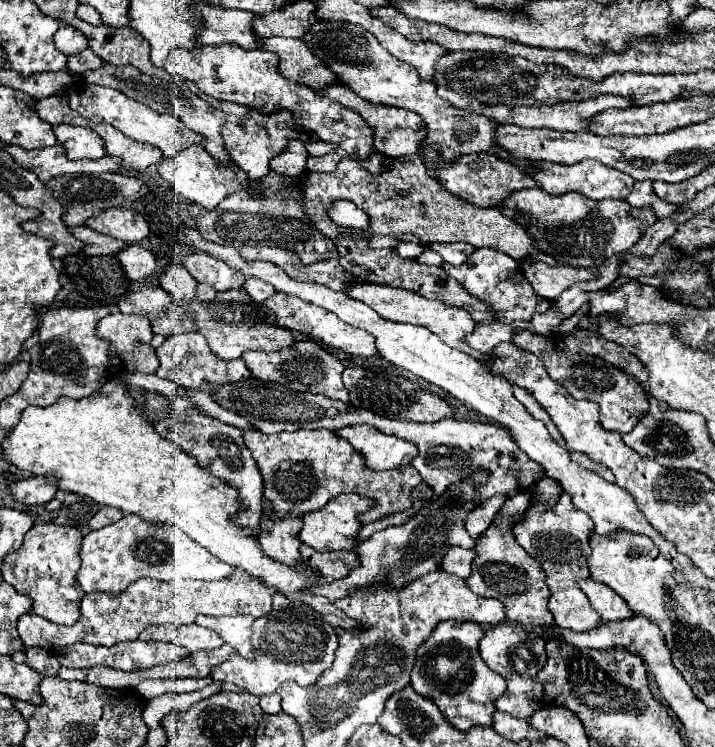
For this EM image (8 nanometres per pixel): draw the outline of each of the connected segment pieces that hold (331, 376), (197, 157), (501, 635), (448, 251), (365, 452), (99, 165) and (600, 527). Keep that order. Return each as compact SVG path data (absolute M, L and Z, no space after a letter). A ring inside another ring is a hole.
M296 340L290 348L280 348L278 352L244 352L242 360L246 362L252 376L258 380L284 384L298 392L318 390L332 400L348 402L348 390L342 384L344 364L314 340Z
M190 144L182 154L174 156L172 160L160 160L158 162L158 174L168 180L176 192L180 192L184 198L204 206L206 210L214 210L228 194L248 188L248 176L240 170L240 172L232 172L226 166L222 166L220 162L216 162L202 144Z
M496 624L484 632L484 638L480 640L480 656L486 662L488 668L498 672L508 688L506 692L494 702L496 710L506 712L516 718L530 718L538 708L542 708L542 684L536 678L536 674L544 668L546 664L546 652L544 652L546 640L540 634L526 632L518 624Z
M452 242L452 244L430 244L428 246L430 250L434 250L434 252L438 252L442 258L444 258L444 262L448 262L448 264L454 264L454 266L458 266L458 264L462 264L472 252L474 252L474 248L470 246L470 244L466 244L466 242Z
M348 426L334 432L338 438L344 438L352 448L362 454L368 468L390 470L406 466L416 456L416 446L400 440L396 436L386 436L372 426Z
M62 144L42 150L24 150L20 146L4 146L4 150L26 170L32 170L42 182L48 182L58 174L102 174L120 170L120 160L104 156L100 160L68 160Z
M184 226L184 234L186 234L186 246L180 250L180 254L170 262L168 270L164 274L158 276L158 282L162 288L166 288L176 300L188 300L188 298L194 298L196 294L196 282L194 278L188 274L188 270L184 268L182 264L182 256L188 254L188 252L194 252L194 250L202 250L226 264L230 264L230 268L234 270L240 270L244 276L252 276L252 278L260 278L264 282L270 282L278 292L284 292L284 294L294 294L298 296L300 300L304 302L310 302L310 304L318 304L322 306L324 310L336 314L340 320L356 326L356 328L362 328L366 332L370 332L374 338L376 338L376 348L380 352L380 356L436 386L440 386L442 390L450 392L454 398L458 398L460 402L466 402L470 406L476 408L476 412L480 412L482 416L488 416L492 418L492 422L508 428L512 440L522 448L522 452L526 452L526 456L534 462L538 462L546 476L548 478L554 478L558 480L558 484L562 484L562 490L568 492L574 500L574 506L582 512L586 512L592 520L594 520L594 532L606 536L610 534L612 530L616 528L626 528L630 532L638 532L638 534L646 534L650 536L658 546L660 546L660 552L674 564L678 566L682 560L688 560L686 556L678 554L674 544L670 544L670 540L666 540L656 528L650 526L650 522L646 520L646 516L642 516L642 512L636 508L634 504L634 498L618 488L616 484L610 484L606 482L604 478L600 478L598 474L574 464L568 456L568 452L564 448L560 448L548 428L536 420L526 408L522 402L518 402L512 394L512 384L502 378L502 376L492 376L490 368L484 368L476 358L472 356L466 356L464 352L458 352L450 346L446 346L438 336L434 336L430 330L426 328L418 328L414 324L398 324L398 322L392 322L392 320L384 320L382 316L378 316L370 306L358 302L358 300L352 300L348 298L344 292L336 292L336 290L330 290L318 282L310 282L310 280L294 280L290 278L282 268L278 268L276 264L270 264L270 262L264 262L264 260L244 260L240 250L232 248L232 246L220 246L220 244L214 244L214 242L208 242L202 238L202 234L198 232L198 228L192 228L192 226Z

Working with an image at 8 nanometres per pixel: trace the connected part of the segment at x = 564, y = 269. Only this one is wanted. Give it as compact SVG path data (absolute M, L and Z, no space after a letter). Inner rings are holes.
M528 258L520 260L520 268L526 280L532 284L534 292L548 300L558 298L572 284L590 282L594 280L594 276L598 276L596 270L572 266L548 266L544 262L528 262Z

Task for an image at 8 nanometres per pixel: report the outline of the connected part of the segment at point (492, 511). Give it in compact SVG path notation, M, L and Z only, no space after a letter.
M492 496L490 500L482 502L480 506L476 506L466 520L466 530L472 538L478 538L478 534L482 534L498 516L498 512L502 510L506 496Z

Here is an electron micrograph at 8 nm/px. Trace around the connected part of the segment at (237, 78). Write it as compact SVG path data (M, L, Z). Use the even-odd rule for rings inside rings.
M218 44L218 46L198 46L192 50L174 50L166 62L166 70L172 76L182 76L192 80L204 94L238 102L254 108L260 114L276 112L278 108L286 108L296 114L296 120L302 122L304 128L310 128L318 138L326 142L334 142L350 154L358 154L366 158L372 152L372 128L358 116L358 112L344 108L342 104L318 96L312 88L292 84L278 76L276 72L278 56L266 50L244 50L238 44Z

